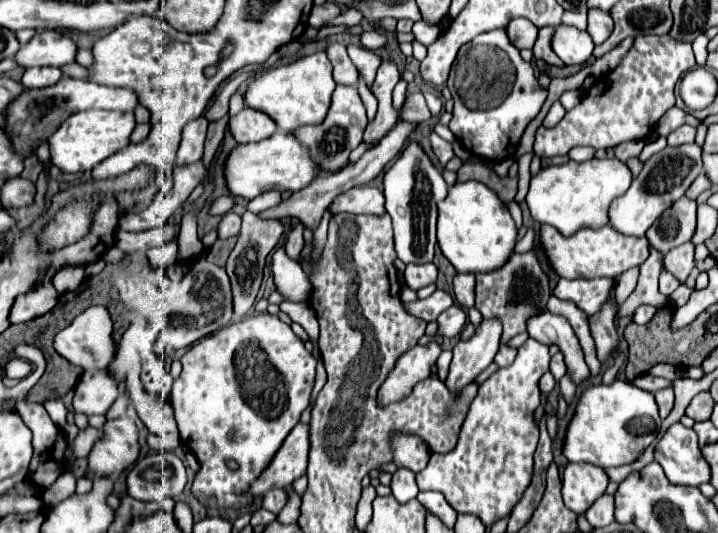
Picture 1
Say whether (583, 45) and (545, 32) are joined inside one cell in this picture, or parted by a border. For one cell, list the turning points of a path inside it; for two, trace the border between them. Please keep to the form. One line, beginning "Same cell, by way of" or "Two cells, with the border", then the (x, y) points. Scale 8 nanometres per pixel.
Two cells, with the border (555, 28), (550, 43), (555, 56), (558, 56), (559, 60), (564, 62), (564, 66)

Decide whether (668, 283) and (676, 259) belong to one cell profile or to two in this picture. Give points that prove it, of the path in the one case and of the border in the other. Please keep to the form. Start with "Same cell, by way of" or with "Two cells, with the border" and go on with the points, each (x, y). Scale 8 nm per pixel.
Two cells, with the border (662, 263), (664, 264), (664, 267), (670, 273), (672, 273), (674, 277), (677, 277), (682, 283)

